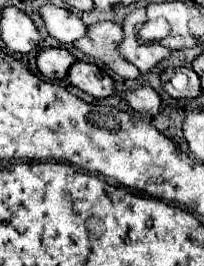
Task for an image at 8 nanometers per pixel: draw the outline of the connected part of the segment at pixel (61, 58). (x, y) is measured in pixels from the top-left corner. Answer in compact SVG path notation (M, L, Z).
M45 48L37 54L37 68L47 80L61 80L69 74L75 56L65 48Z

